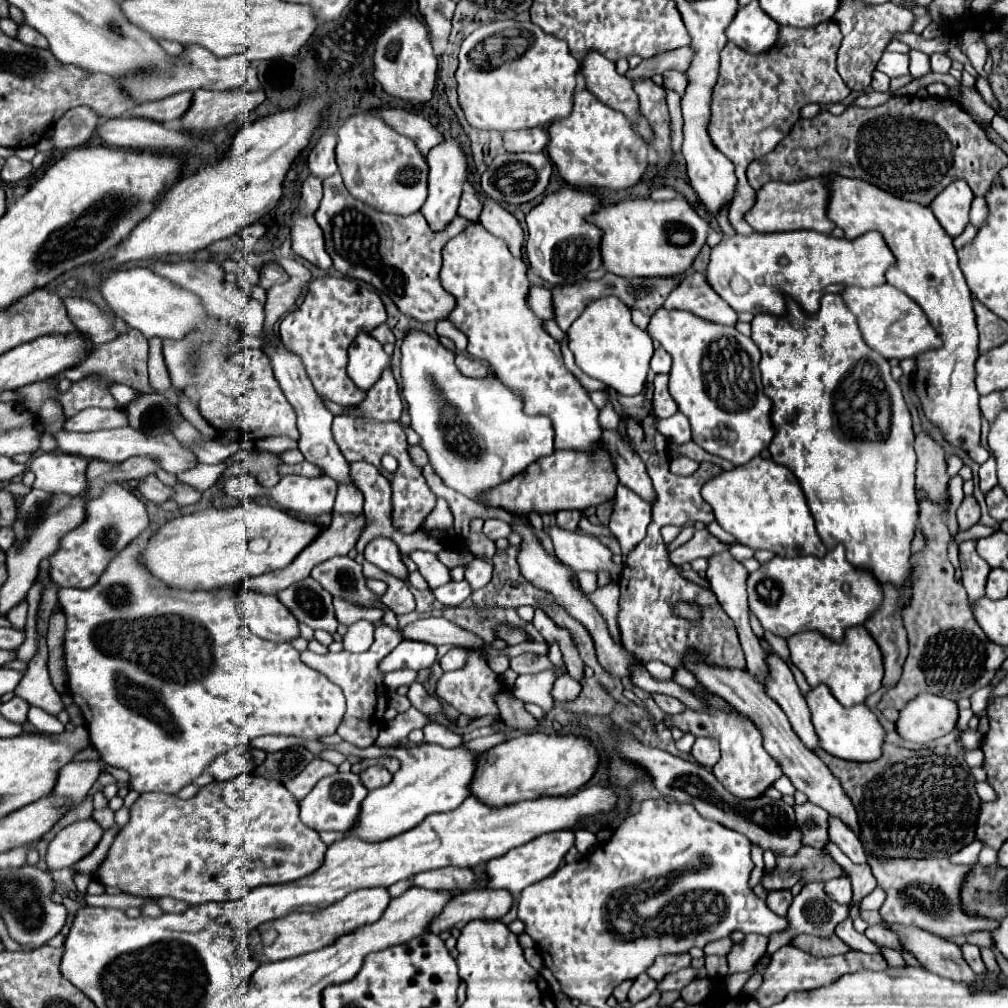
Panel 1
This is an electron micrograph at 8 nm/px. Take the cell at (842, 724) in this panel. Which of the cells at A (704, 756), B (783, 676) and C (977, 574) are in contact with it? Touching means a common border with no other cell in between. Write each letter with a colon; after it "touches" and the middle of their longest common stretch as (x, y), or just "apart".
A: apart
B: touches (812, 721)
C: apart

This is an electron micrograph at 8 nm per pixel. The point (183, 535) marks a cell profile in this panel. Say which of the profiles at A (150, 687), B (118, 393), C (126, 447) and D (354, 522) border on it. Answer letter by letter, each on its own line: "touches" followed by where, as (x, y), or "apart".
A: touches (170, 585)
B: apart
C: apart
D: touches (287, 564)

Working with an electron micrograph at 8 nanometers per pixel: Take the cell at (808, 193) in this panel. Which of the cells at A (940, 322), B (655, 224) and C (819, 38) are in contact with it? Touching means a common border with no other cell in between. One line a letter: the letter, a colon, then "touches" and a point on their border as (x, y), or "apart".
A: touches (828, 203)
B: apart
C: touches (749, 211)

